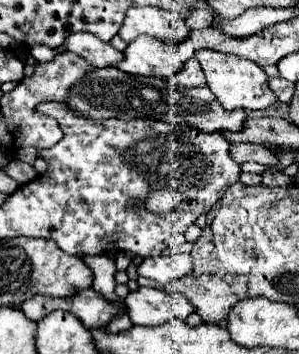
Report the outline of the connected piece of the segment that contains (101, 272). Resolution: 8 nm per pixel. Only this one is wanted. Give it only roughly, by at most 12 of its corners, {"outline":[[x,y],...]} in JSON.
{"outline":[[106,255],[84,257],[94,271],[94,289],[110,303],[122,303],[114,293],[116,265]]}

